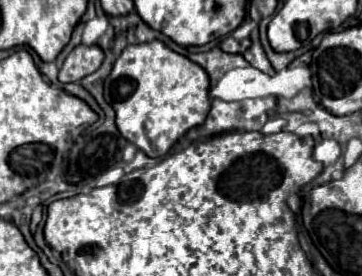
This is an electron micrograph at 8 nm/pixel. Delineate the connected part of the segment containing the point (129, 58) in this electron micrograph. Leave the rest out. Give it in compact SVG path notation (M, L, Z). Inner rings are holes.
M161 40L133 44L117 58L105 80L105 100L117 112L123 138L151 158L161 158L193 126L201 124L211 108L209 76L187 56L173 52Z

